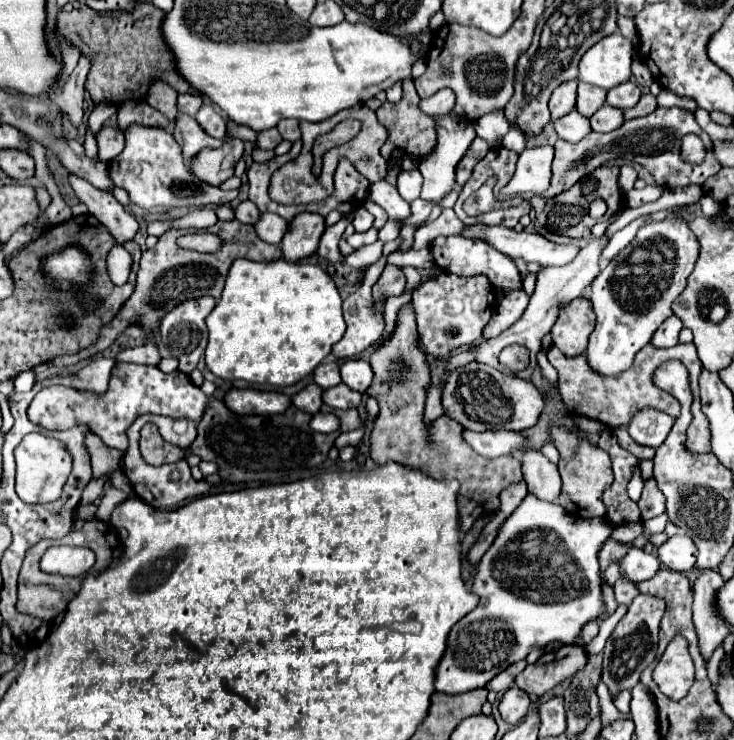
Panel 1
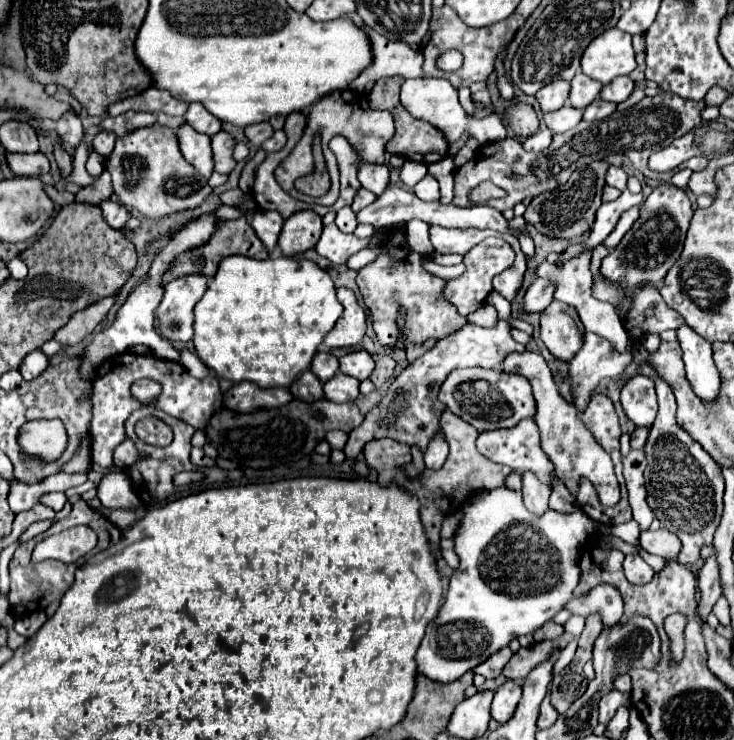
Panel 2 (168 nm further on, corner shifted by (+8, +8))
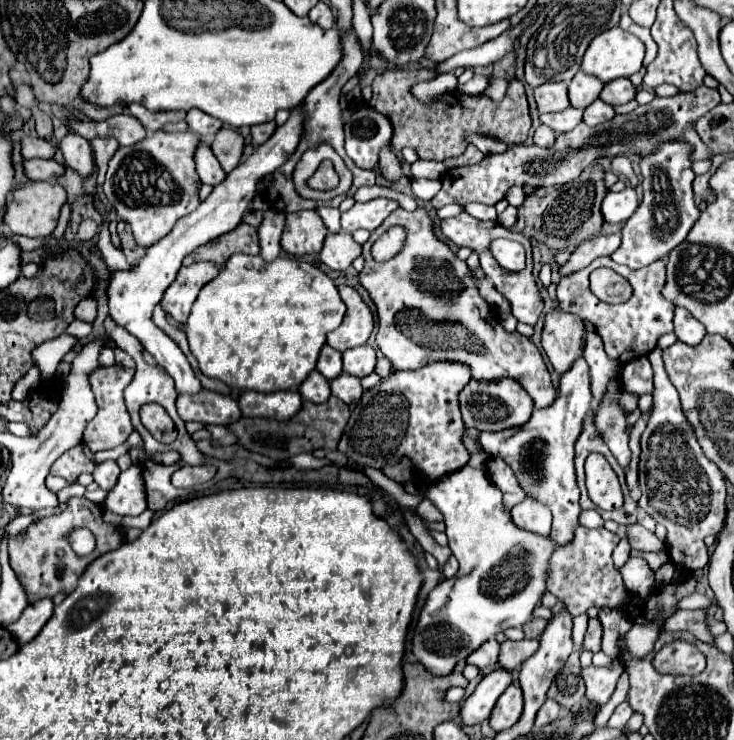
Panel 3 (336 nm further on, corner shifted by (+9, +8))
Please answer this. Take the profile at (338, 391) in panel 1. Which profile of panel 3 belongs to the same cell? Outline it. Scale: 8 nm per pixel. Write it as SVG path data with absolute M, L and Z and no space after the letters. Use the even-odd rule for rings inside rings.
M340 373L336 379L330 381L330 389L332 395L342 399L344 403L356 403L362 397L362 387L360 387L360 379L348 373Z

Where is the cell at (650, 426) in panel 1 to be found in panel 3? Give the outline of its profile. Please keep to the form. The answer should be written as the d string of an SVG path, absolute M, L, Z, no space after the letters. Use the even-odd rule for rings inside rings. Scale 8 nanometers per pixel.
M636 357L628 361L620 371L620 383L622 383L622 391L638 397L652 393L652 369L648 359Z

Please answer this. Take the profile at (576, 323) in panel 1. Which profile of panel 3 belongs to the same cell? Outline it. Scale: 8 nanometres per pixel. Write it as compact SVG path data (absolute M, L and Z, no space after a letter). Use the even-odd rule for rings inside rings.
M560 307L546 313L542 347L558 375L562 375L578 357L582 357L584 339L586 325L580 317L574 317Z

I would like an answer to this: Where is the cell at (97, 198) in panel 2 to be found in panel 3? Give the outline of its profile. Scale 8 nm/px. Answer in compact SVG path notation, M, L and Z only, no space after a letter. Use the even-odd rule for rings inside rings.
M98 137L90 141L92 149L94 149L94 159L96 159L96 167L98 167L98 185L104 183L104 175L108 169L108 161L114 155L114 151L118 149L118 141L114 141L112 137Z

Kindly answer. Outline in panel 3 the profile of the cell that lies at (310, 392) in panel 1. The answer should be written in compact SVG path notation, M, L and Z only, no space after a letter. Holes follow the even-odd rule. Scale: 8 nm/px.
M312 371L298 387L298 393L312 403L322 403L330 397L330 381L324 379L318 371Z

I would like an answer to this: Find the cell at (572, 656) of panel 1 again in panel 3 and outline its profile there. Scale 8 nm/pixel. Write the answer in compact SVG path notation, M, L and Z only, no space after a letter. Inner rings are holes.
M524 639L524 641L506 641L502 643L502 653L498 657L500 667L506 671L518 671L520 665L536 653L538 649L538 639Z

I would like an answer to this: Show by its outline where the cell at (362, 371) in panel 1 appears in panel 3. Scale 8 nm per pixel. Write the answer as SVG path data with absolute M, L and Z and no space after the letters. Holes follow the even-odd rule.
M362 345L362 347L354 347L350 351L342 353L342 361L344 361L344 371L354 375L354 377L366 377L374 371L376 365L376 353L372 347Z

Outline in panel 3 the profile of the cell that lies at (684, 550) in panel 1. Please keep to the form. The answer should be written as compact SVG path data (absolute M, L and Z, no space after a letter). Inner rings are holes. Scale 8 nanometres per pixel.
M630 525L628 527L628 541L632 549L640 549L640 551L664 551L666 545L648 529L644 529L642 525Z

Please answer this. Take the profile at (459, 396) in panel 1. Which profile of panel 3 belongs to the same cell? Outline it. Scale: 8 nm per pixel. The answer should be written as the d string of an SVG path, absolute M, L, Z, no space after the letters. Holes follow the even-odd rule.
M470 379L468 383L470 391L478 391L476 397L464 397L462 393L458 395L458 403L460 403L460 411L462 411L462 421L468 429L478 429L478 431L504 431L510 429L514 425L524 425L532 411L534 411L534 403L532 397L522 389L522 385L518 385L518 381L514 379L502 379L502 381L476 381Z

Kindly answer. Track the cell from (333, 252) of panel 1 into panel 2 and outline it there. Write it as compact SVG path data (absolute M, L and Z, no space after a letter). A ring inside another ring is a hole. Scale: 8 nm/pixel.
M325 225L323 227L323 235L317 243L317 253L325 259L329 259L335 265L343 265L347 263L347 259L351 255L355 255L357 251L365 249L369 243L369 239L357 239L355 235L343 233L337 229L337 225Z

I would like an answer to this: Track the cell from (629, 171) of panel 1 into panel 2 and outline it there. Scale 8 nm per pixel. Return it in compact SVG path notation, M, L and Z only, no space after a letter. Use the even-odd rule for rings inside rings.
M610 166L607 171L607 185L623 191L627 187L627 173L619 167Z

